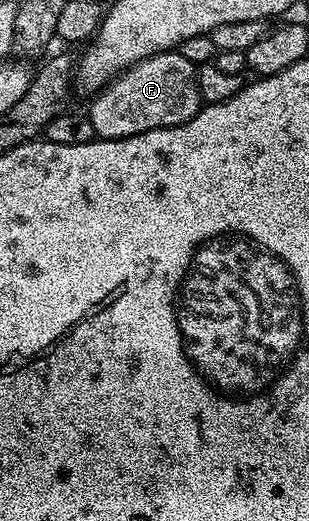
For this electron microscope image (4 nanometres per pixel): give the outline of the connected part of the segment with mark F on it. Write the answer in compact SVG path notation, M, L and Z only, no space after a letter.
M165 52L143 58L137 66L125 70L91 99L86 107L97 139L129 138L154 128L186 124L202 109L196 72L198 66L179 52Z

